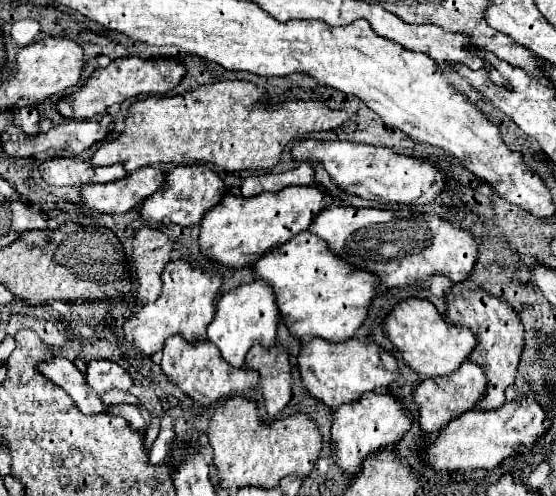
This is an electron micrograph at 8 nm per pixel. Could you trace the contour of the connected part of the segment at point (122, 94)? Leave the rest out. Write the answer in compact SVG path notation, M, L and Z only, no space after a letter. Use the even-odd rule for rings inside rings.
M124 57L112 61L108 67L98 69L90 79L88 85L82 85L76 93L70 93L70 97L62 99L56 109L62 117L70 119L92 119L94 115L104 113L108 107L116 103L124 103L130 97L138 95L158 95L174 89L186 75L186 67L178 63L176 59L160 57L160 59L140 59L140 57Z

